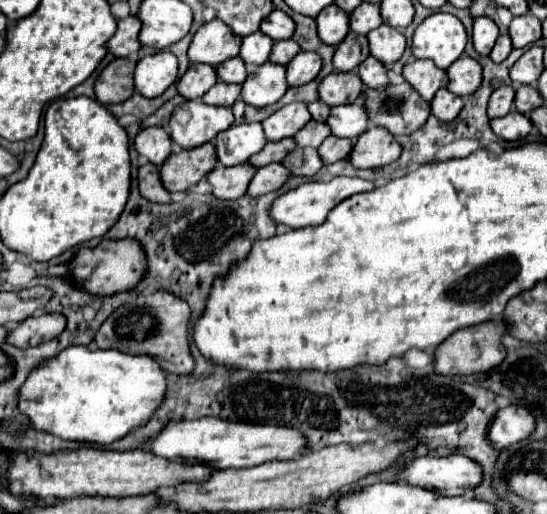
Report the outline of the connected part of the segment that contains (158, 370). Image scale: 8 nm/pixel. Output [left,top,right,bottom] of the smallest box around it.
[19,346,165,446]

